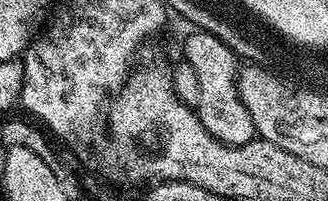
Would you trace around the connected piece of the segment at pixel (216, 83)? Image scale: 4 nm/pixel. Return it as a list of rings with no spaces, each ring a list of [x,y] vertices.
[[[204,29],[195,30],[195,33],[189,35],[183,50],[184,59],[193,66],[200,84],[201,100],[197,113],[204,128],[220,142],[231,146],[245,144],[254,139],[255,125],[239,98],[239,60],[235,51],[219,37]]]

